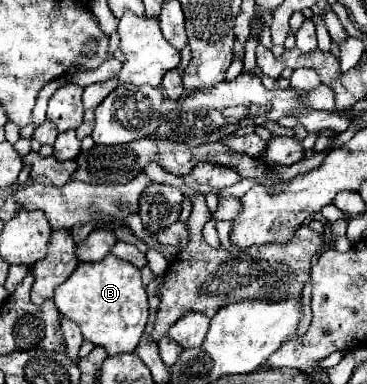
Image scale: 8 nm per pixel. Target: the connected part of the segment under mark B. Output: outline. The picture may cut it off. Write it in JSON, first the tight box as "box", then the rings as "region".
{"box":[53,255,149,355],"region":[[[107,255],[99,263],[79,263],[73,275],[55,289],[53,301],[63,317],[81,327],[87,341],[105,347],[109,355],[133,353],[149,317],[147,293],[139,269],[113,255]]]}

